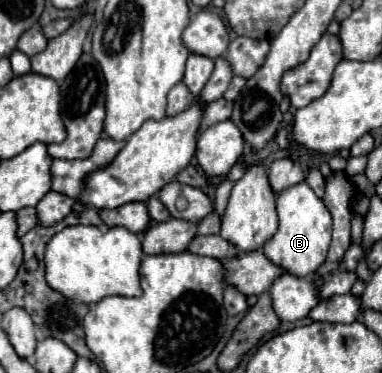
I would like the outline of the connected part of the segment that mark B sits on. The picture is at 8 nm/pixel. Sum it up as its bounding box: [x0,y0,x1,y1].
[262,181,332,277]

